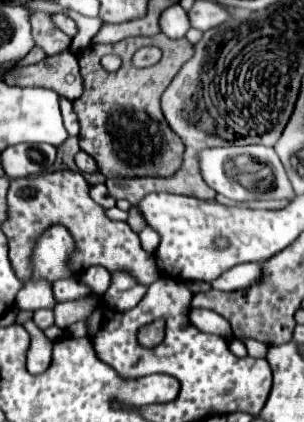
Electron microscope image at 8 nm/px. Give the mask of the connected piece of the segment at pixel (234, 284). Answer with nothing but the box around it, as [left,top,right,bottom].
[211,263,263,291]

